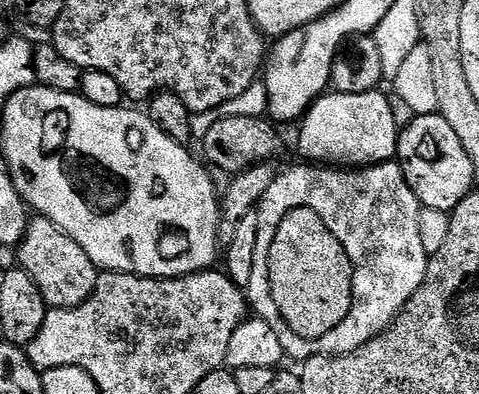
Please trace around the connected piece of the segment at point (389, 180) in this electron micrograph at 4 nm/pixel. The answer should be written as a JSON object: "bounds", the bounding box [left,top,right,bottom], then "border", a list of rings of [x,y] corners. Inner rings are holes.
{"bounds":[247,160,429,359],"border":[[[396,160],[381,162],[364,168],[318,168],[313,164],[301,164],[274,181],[259,205],[257,243],[255,244],[255,268],[251,268],[251,280],[247,287],[247,302],[252,313],[262,318],[279,336],[286,355],[292,358],[312,359],[321,349],[329,356],[350,354],[368,342],[371,332],[383,333],[390,321],[415,296],[429,271],[429,254],[423,248],[420,220],[423,215],[421,201],[411,192]],[[297,212],[311,212],[327,230],[349,262],[351,296],[349,308],[339,322],[333,324],[335,334],[326,336],[323,343],[311,338],[289,336],[279,324],[273,304],[269,302],[265,280],[265,252],[273,238],[279,238],[283,224]]]}

